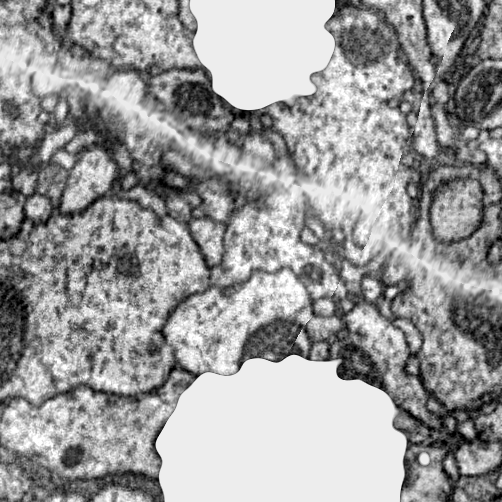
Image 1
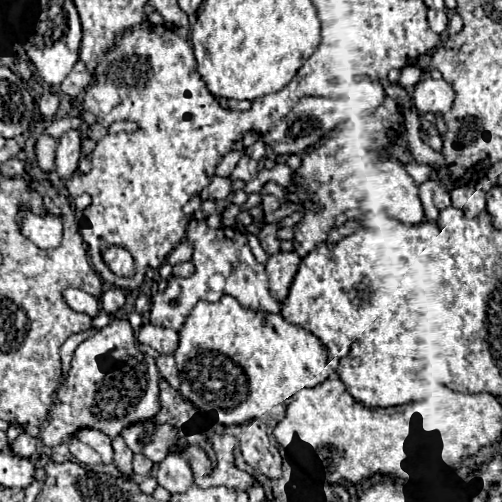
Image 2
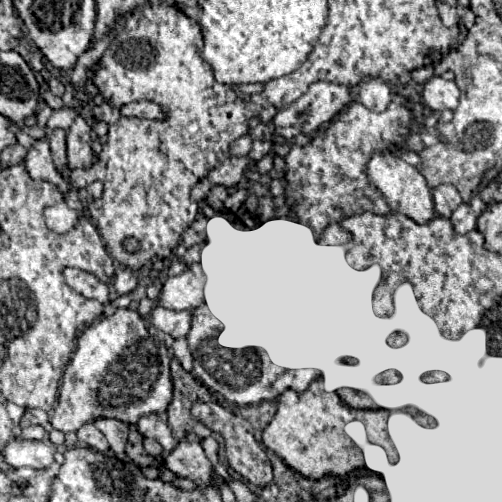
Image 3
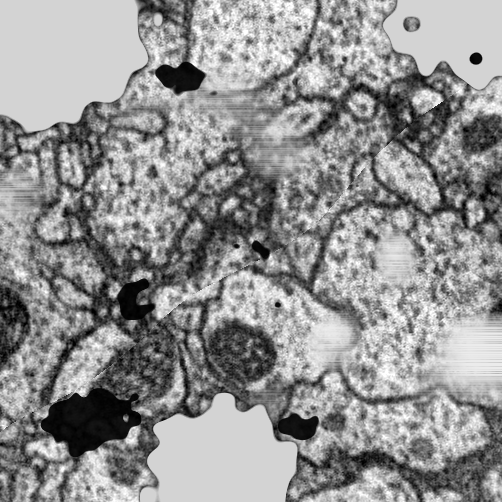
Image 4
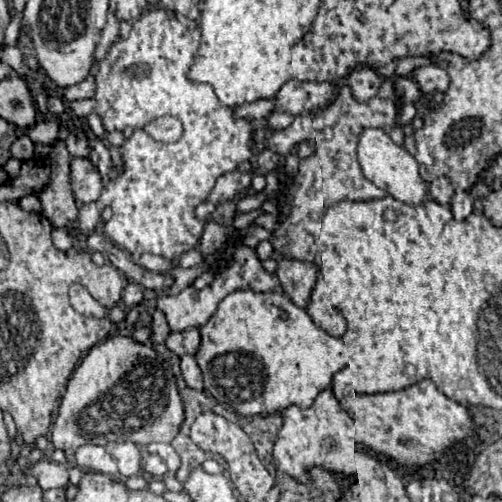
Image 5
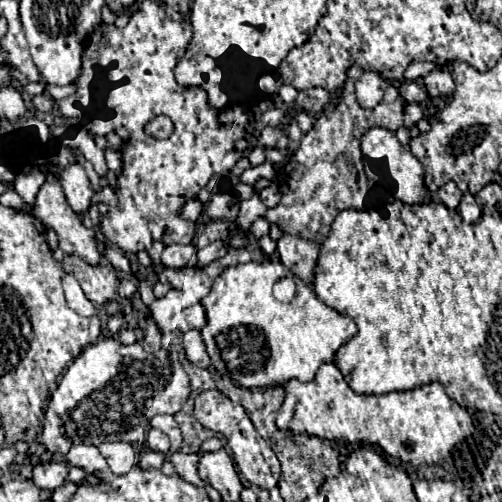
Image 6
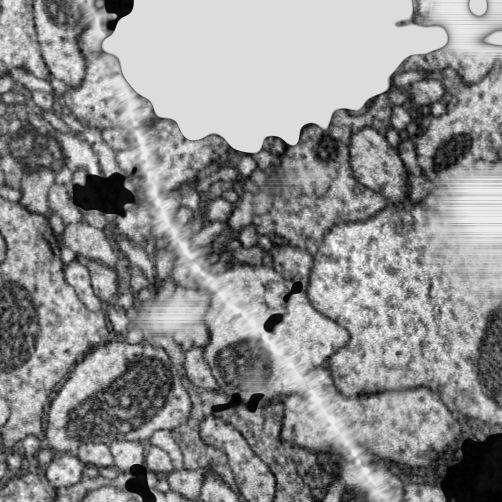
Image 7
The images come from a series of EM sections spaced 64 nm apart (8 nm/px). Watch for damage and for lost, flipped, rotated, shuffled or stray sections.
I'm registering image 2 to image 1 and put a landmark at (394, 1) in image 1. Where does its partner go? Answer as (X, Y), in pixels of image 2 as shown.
(107, 26)

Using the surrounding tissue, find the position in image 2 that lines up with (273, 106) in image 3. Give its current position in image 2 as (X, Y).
(263, 124)

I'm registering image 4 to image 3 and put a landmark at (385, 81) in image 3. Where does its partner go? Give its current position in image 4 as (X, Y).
(374, 90)

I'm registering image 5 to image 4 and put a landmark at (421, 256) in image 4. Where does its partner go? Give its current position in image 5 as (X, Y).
(407, 250)

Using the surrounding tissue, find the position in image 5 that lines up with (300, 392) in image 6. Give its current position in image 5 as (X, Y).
(298, 418)

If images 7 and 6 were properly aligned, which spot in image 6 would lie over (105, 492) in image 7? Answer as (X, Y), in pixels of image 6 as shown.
(96, 497)

